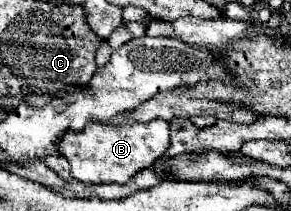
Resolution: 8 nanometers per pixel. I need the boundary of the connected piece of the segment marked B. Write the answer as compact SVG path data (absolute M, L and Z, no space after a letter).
M155 118L147 124L101 124L91 122L85 130L67 130L61 140L55 144L65 158L71 162L71 176L81 182L91 184L125 184L133 178L139 170L149 168L157 158L165 156L169 148L169 122L163 118Z

